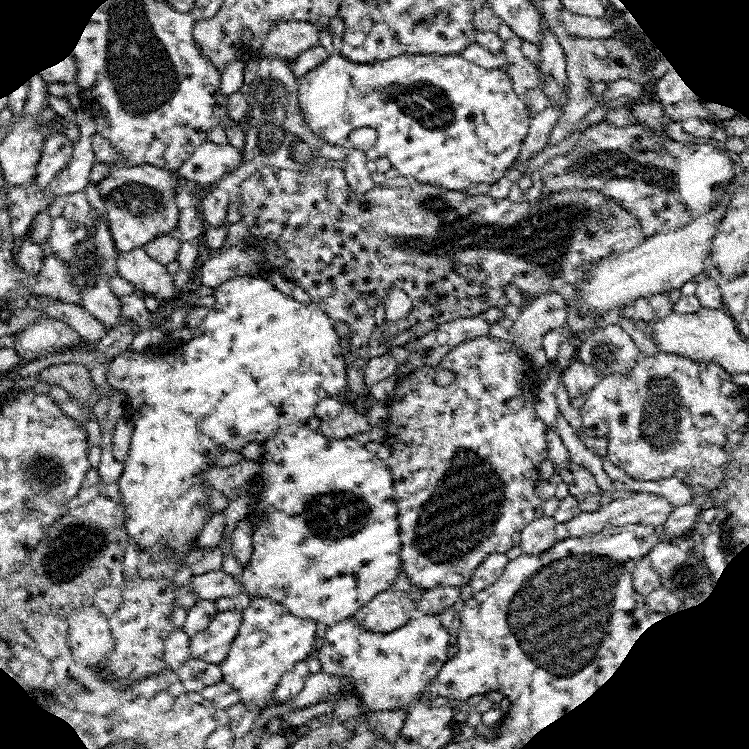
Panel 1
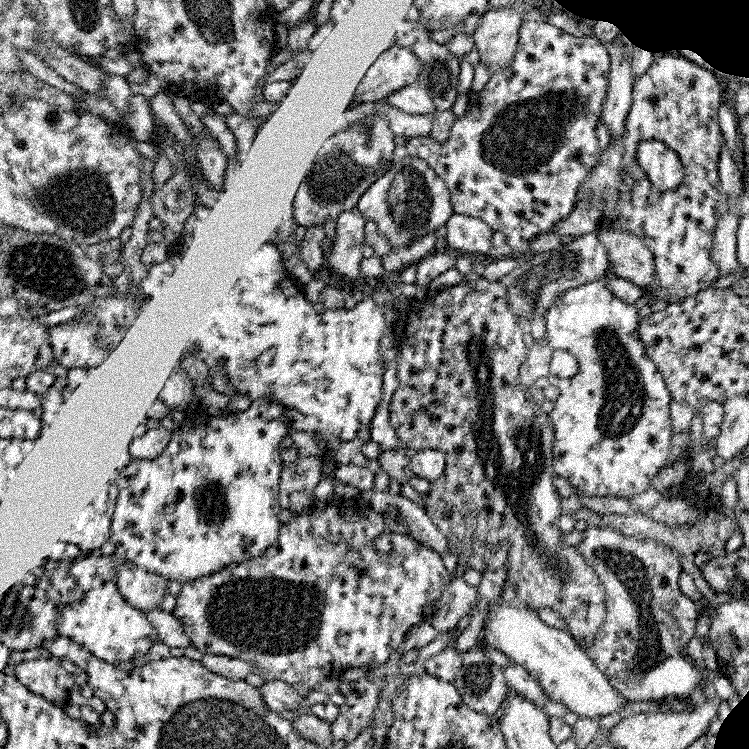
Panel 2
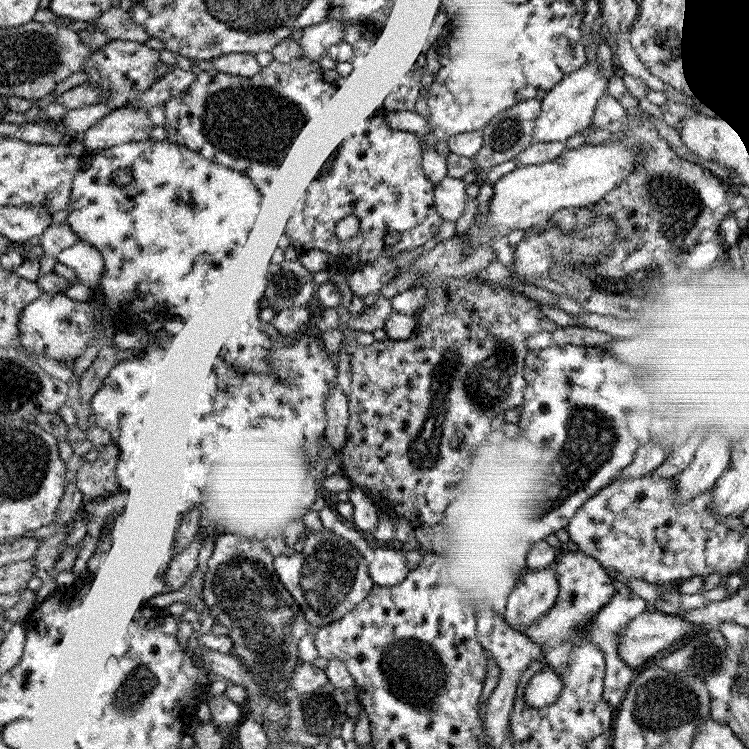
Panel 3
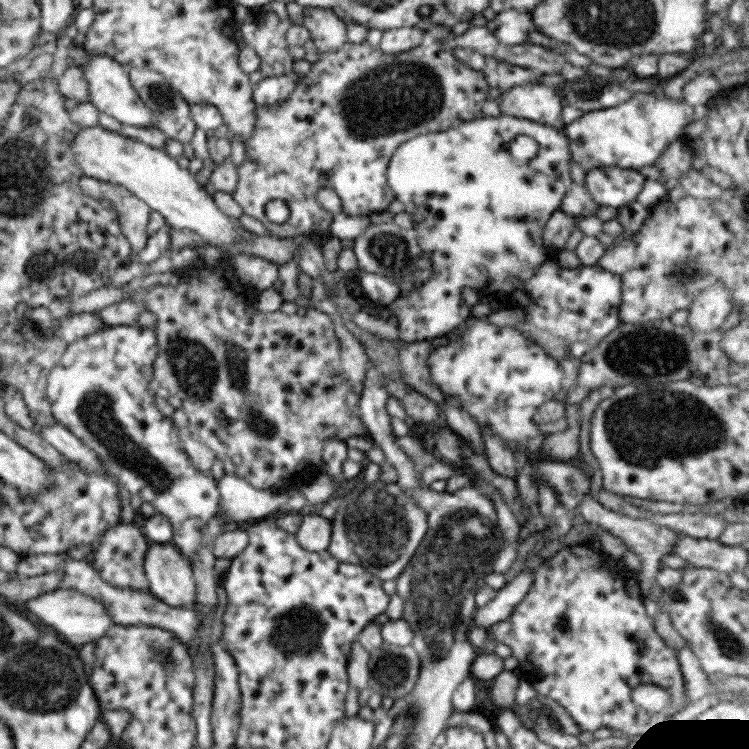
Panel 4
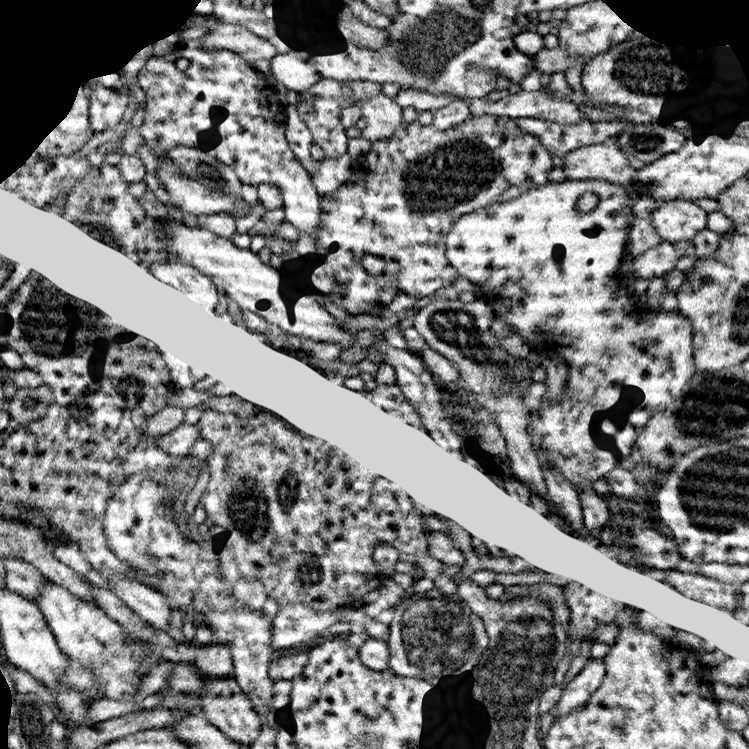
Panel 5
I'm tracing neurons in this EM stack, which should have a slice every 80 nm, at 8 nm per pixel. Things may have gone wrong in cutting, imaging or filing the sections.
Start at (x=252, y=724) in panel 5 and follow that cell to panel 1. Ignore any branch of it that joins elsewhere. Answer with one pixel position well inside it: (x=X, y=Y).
(x=286, y=39)

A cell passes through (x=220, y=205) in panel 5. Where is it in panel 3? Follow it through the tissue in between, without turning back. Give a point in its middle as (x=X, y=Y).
(x=567, y=110)

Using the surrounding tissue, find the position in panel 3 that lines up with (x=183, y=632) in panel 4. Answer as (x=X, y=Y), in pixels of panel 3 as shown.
(x=525, y=662)

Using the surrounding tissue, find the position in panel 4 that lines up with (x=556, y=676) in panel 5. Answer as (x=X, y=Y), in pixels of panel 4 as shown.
(x=488, y=575)

